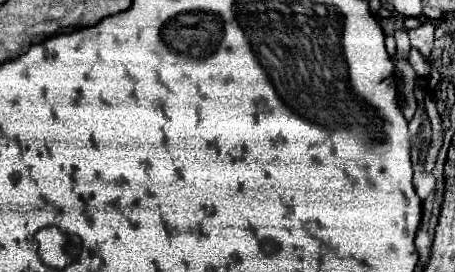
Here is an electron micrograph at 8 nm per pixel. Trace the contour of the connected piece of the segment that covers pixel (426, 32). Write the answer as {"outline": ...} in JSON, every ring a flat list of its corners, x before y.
{"outline":[[423,23,419,29,409,31,413,47,417,47,423,53,423,57,429,57,431,49,433,49,433,31,435,31,435,27,431,23]]}

